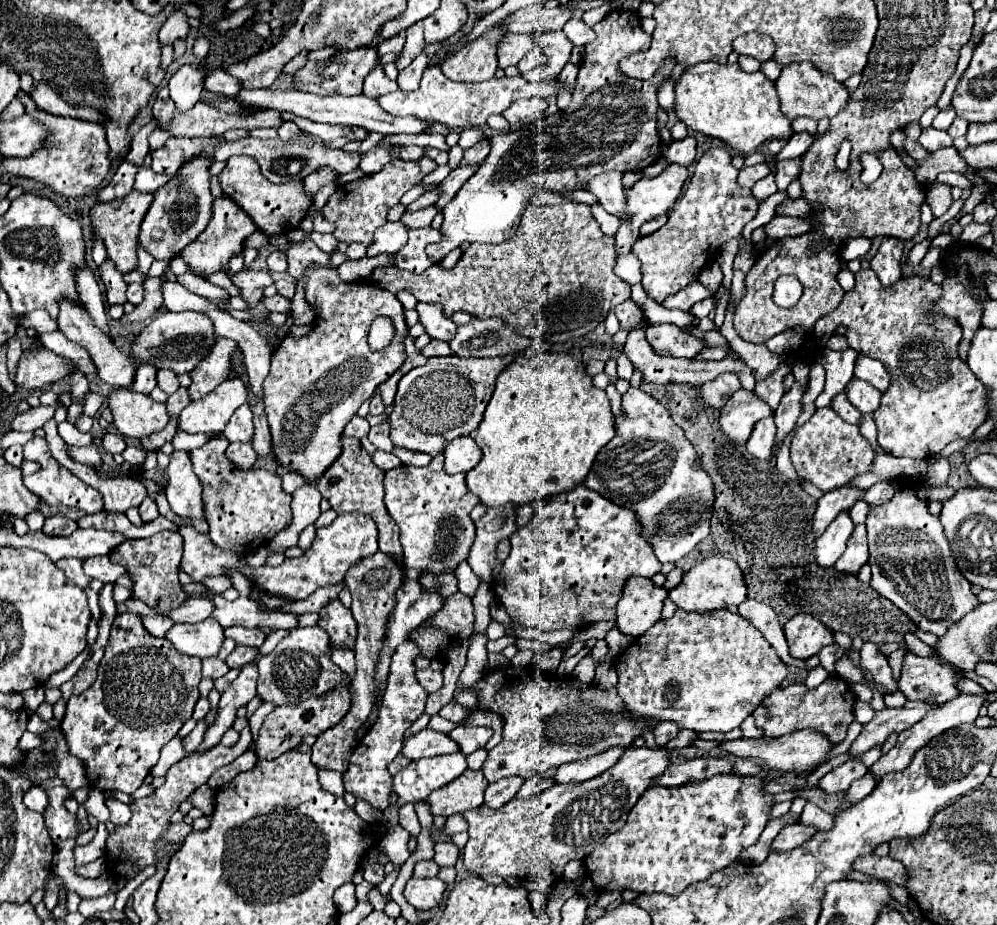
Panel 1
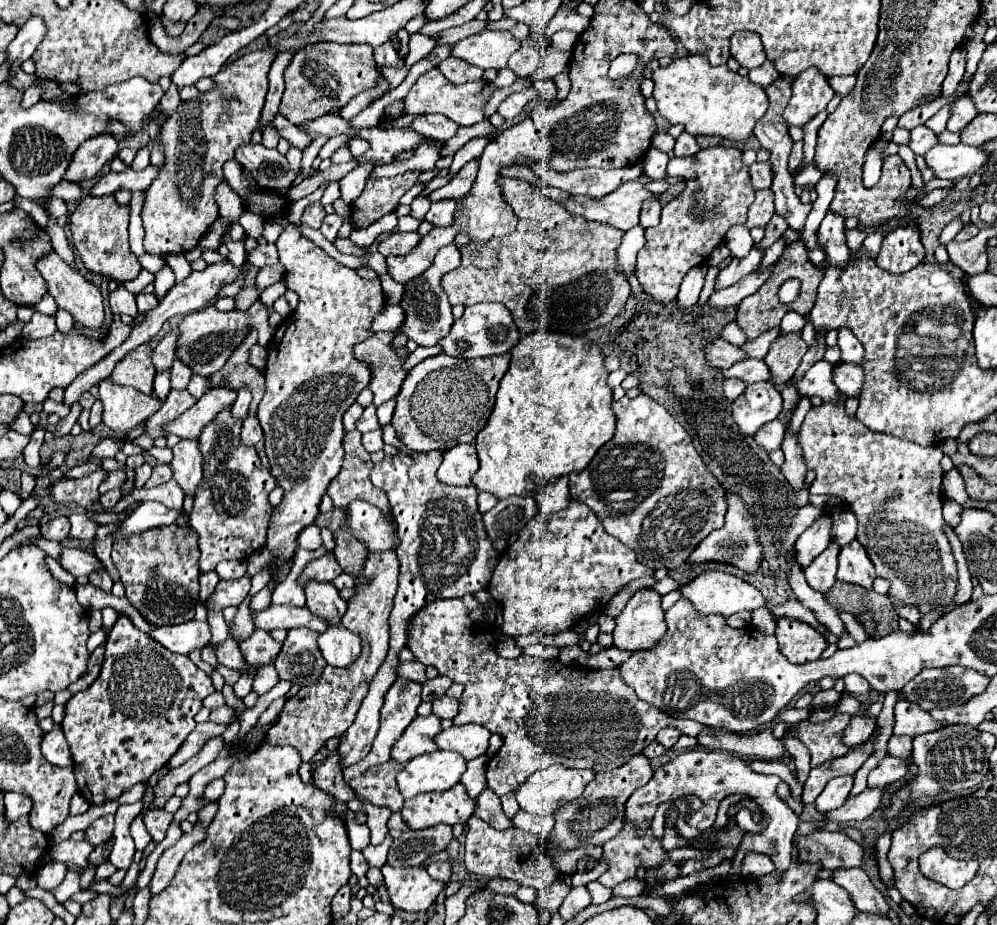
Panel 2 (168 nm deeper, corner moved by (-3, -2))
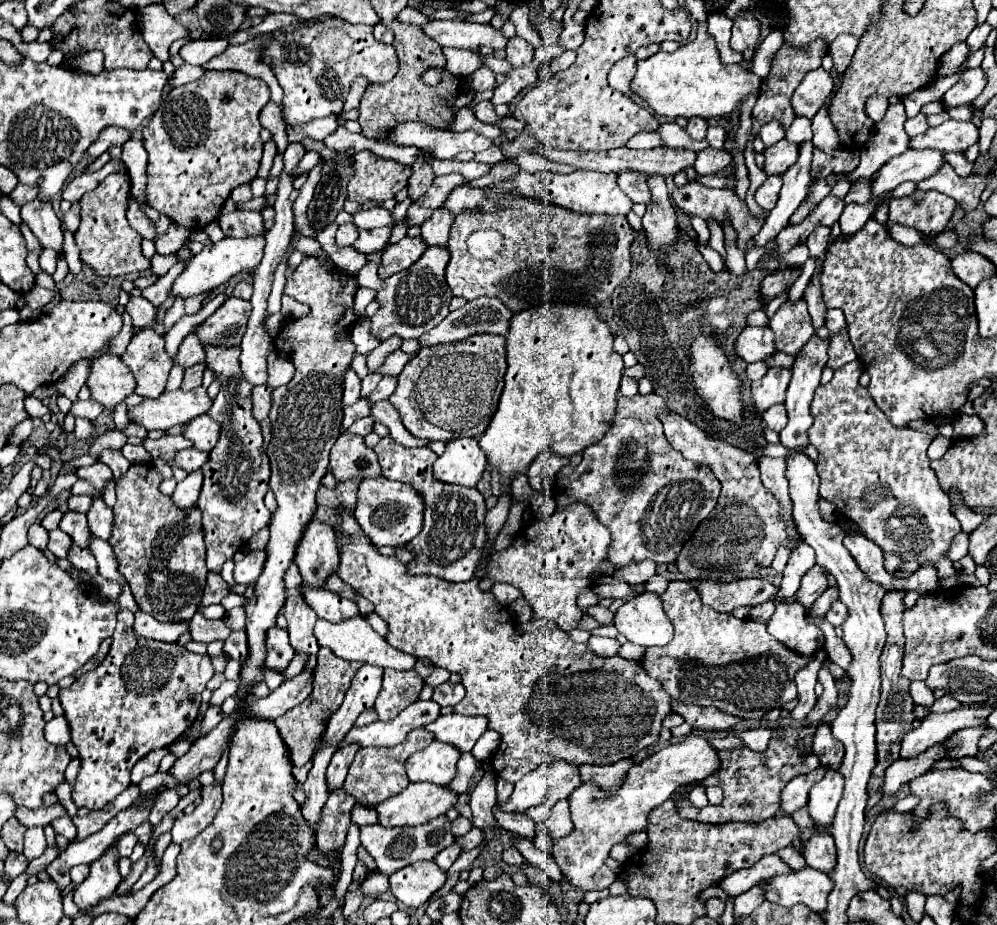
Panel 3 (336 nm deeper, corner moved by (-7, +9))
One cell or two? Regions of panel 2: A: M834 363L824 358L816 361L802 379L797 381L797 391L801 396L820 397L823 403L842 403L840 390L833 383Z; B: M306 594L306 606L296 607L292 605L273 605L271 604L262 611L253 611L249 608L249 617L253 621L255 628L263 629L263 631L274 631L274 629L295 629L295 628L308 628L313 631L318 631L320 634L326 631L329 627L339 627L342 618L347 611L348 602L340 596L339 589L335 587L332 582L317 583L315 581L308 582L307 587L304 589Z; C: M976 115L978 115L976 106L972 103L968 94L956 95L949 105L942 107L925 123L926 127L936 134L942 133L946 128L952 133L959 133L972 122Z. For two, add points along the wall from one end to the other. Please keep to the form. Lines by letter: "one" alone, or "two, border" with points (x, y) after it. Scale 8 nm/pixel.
A: one
B: two, border (304, 606), (317, 616), (329, 625)
C: two, border (961, 96), (951, 107), (951, 113), (946, 123), (947, 127)

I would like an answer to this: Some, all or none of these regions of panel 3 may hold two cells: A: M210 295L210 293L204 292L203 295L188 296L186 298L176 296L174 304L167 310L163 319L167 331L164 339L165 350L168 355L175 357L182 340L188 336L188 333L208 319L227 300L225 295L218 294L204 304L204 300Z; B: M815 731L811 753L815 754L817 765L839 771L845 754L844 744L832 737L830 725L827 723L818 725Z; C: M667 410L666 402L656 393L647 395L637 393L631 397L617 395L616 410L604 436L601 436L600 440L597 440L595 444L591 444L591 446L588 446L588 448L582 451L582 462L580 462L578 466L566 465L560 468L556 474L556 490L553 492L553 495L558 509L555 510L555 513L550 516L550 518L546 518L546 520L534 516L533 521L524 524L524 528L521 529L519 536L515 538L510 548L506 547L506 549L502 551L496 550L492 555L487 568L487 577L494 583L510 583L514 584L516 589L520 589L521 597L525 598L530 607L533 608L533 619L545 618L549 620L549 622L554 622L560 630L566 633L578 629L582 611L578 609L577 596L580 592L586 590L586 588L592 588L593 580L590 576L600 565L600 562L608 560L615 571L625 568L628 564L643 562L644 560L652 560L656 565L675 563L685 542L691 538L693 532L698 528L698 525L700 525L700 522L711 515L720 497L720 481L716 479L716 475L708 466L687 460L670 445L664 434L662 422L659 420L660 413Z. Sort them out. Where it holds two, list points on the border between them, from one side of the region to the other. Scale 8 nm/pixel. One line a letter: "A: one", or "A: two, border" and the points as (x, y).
A: two, border (203, 303), (197, 311), (192, 314), (182, 315), (166, 330)
B: one
C: two, border (558, 509), (580, 501), (591, 510), (611, 537), (607, 559)

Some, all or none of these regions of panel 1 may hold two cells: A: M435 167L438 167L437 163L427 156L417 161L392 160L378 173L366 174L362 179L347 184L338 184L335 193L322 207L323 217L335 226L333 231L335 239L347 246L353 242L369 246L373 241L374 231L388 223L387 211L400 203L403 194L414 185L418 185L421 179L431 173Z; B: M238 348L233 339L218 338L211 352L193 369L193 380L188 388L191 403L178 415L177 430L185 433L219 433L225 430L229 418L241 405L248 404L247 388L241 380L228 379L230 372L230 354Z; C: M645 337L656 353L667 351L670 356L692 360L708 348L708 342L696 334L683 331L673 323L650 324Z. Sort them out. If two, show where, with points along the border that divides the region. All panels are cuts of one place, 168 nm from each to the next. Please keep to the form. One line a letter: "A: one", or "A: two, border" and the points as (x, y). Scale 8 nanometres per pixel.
A: one
B: two, border (227, 379), (219, 382), (201, 398), (196, 398), (192, 401)
C: one

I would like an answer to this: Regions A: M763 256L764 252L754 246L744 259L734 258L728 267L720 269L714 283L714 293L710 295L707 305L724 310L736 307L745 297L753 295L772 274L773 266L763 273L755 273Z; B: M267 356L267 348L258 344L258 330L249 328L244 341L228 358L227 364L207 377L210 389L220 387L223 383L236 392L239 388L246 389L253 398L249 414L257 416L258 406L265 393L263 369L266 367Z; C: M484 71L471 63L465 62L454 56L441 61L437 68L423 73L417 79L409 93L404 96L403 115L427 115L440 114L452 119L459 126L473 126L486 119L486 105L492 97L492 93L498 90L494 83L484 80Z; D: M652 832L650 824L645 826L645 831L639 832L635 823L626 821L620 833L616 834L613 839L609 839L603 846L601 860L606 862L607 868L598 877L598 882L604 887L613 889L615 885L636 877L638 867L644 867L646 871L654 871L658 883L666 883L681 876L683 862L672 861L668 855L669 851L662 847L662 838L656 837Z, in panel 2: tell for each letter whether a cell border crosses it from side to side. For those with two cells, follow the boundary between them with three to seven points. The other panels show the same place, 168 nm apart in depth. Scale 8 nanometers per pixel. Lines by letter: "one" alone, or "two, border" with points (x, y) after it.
A: two, border (754, 272), (750, 272), (727, 287), (714, 291)
B: two, border (257, 343), (249, 350), (249, 360), (262, 370)
C: two, border (436, 68), (456, 84), (483, 80)
D: one

